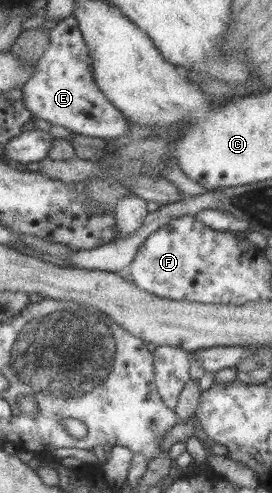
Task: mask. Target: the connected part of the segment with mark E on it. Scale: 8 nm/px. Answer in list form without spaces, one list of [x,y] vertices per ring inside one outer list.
[[[75,18],[56,23],[48,31],[49,44],[33,67],[33,75],[21,85],[21,102],[32,117],[44,119],[87,137],[117,139],[129,131],[128,119],[99,91],[89,70],[87,48]]]

